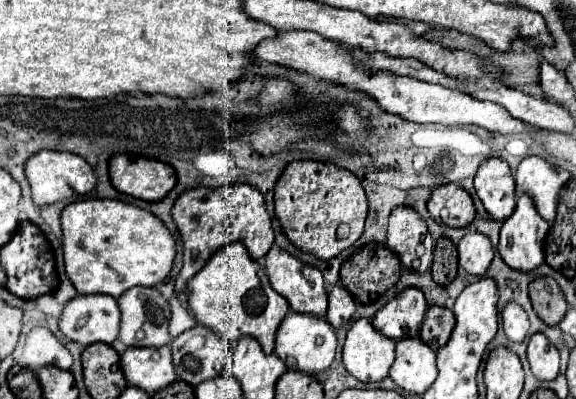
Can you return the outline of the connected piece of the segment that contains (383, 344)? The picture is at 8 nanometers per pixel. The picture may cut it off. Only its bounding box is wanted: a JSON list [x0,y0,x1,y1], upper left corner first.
[344,320,396,382]

